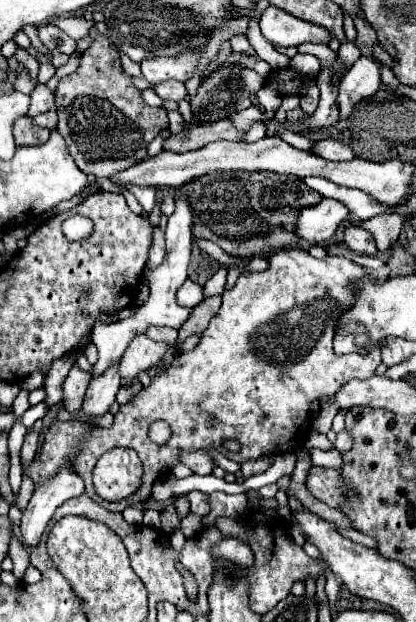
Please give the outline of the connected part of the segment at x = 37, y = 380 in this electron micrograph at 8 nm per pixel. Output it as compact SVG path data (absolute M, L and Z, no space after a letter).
M38 371L31 374L26 380L21 383L21 389L26 389L29 392L43 385L44 375Z

